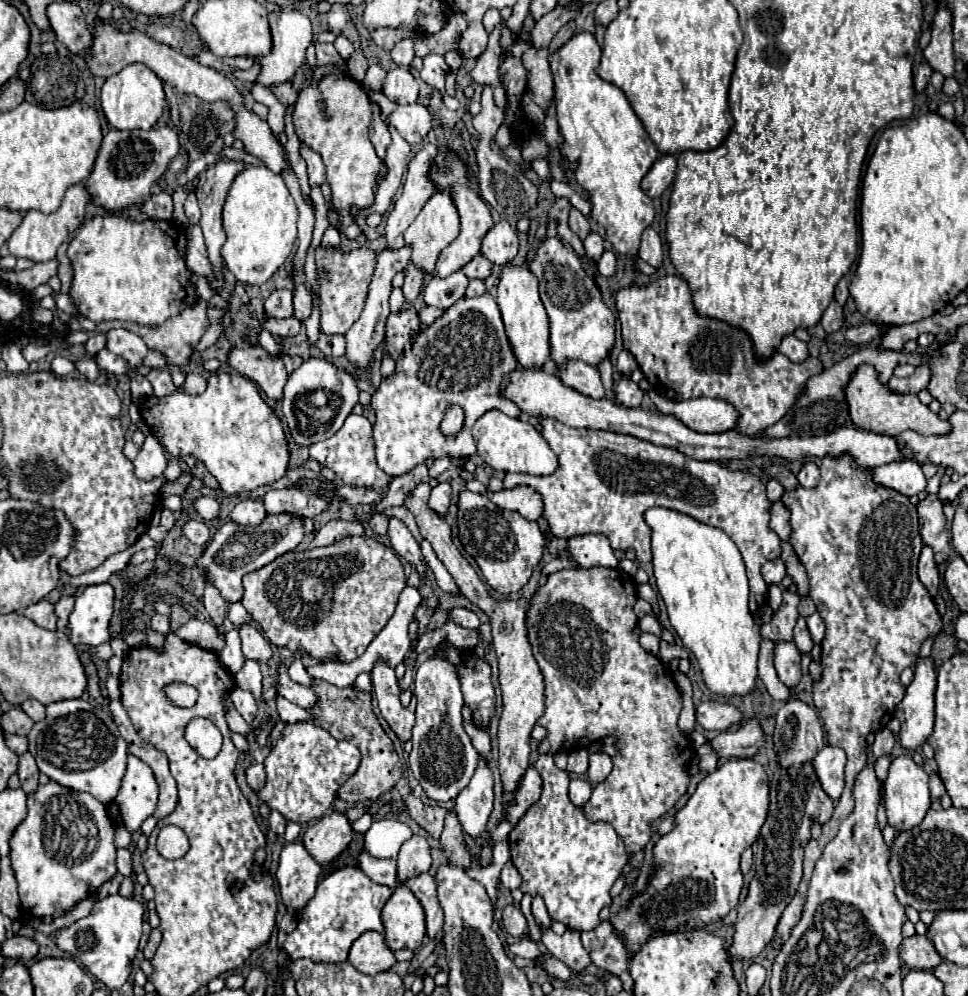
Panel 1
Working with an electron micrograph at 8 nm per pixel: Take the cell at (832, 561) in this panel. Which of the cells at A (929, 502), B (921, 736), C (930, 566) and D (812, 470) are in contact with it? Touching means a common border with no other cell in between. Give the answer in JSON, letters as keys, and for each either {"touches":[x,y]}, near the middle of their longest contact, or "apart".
{"A":{"touches":[918,526]},"B":{"touches":[899,702]},"C":{"touches":[918,575]},"D":{"touches":[813,486]}}

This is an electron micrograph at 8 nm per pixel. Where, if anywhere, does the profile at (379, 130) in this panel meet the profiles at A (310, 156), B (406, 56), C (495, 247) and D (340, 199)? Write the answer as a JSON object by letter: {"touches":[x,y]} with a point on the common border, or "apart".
{"A":"apart","B":"apart","C":"apart","D":{"touches":[369,138]}}

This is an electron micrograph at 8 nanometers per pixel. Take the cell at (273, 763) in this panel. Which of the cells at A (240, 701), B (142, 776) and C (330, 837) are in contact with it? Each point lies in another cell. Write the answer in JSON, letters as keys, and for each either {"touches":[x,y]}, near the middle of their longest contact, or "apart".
{"A":"apart","B":"apart","C":{"touches":[315,820]}}

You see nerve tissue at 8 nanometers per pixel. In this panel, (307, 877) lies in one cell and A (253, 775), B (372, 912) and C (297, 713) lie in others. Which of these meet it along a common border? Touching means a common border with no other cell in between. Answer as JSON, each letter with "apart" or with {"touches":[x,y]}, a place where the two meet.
{"A":"apart","B":{"touches":[309,898]},"C":"apart"}

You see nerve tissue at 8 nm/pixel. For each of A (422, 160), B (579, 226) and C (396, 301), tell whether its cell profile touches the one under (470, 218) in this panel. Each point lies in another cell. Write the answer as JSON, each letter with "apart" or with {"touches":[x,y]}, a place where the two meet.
{"A":{"touches":[429,163]},"B":"apart","C":"apart"}

